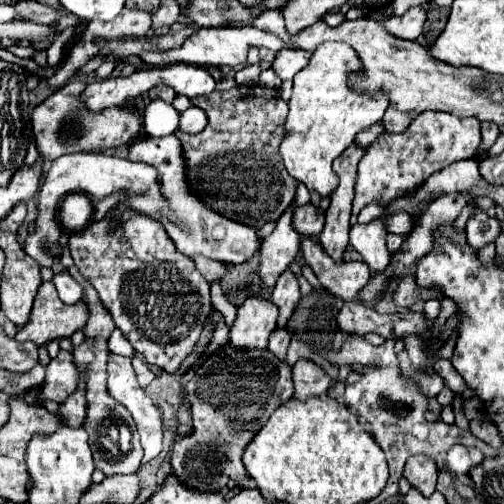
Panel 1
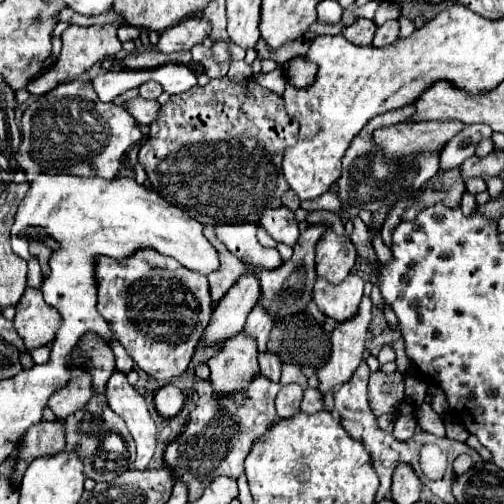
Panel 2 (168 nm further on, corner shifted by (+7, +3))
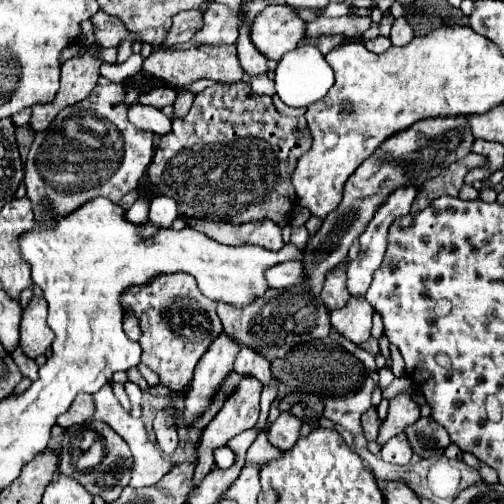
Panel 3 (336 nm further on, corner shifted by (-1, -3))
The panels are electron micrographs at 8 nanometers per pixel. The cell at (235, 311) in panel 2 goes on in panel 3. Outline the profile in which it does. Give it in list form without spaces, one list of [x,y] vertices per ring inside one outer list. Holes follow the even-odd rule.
[[[222,334],[214,340],[214,344],[202,356],[202,360],[194,370],[194,380],[186,390],[186,408],[182,414],[186,426],[196,422],[208,410],[220,386],[232,372],[232,364],[238,350],[240,346]]]

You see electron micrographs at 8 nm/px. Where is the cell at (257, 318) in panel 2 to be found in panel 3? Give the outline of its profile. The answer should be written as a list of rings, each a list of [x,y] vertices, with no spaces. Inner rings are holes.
[[[242,348],[234,360],[234,370],[240,376],[252,376],[256,380],[260,380],[264,386],[272,380],[272,372],[270,372],[270,362],[266,358],[262,358],[258,352],[254,352],[252,348]]]

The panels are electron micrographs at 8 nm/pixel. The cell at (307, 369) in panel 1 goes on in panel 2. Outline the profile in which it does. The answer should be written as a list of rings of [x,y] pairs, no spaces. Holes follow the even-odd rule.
[[[288,384],[278,392],[276,398],[276,412],[278,418],[290,418],[300,410],[300,402],[302,402],[304,390],[300,384]]]

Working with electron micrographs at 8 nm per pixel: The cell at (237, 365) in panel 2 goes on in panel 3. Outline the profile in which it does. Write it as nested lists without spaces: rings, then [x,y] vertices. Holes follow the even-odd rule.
[[[244,376],[242,382],[240,382],[240,386],[238,386],[238,390],[226,400],[224,408],[222,408],[222,410],[216,414],[216,418],[208,424],[208,428],[206,428],[204,434],[202,434],[200,446],[198,446],[198,466],[196,466],[196,474],[194,474],[194,486],[198,486],[198,484],[202,482],[202,478],[212,470],[214,462],[210,462],[210,460],[212,460],[212,454],[214,454],[214,450],[216,450],[218,446],[226,446],[226,442],[228,442],[230,438],[234,438],[236,434],[240,434],[240,432],[250,430],[250,428],[256,426],[258,414],[260,414],[260,404],[258,404],[258,402],[260,402],[260,392],[262,392],[260,382],[256,382],[256,380],[250,378],[250,376]]]

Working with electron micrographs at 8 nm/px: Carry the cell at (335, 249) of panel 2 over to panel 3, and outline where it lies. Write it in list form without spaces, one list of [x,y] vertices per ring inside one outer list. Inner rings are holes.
[[[340,264],[332,272],[326,274],[324,288],[322,288],[322,300],[328,308],[328,312],[332,312],[332,310],[338,310],[338,308],[344,308],[348,298],[350,298],[350,294],[346,290],[346,272]]]

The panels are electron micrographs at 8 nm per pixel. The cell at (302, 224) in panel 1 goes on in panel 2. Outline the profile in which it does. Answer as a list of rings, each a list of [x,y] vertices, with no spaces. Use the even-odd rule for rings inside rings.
[[[286,206],[280,208],[272,208],[272,210],[264,210],[260,226],[276,240],[276,242],[284,242],[288,246],[294,246],[298,236],[300,236],[300,228],[298,228],[298,220],[294,218],[294,212]]]

